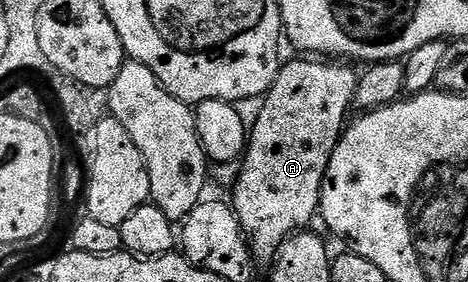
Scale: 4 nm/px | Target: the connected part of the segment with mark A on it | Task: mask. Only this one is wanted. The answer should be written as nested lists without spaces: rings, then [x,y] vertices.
[[[303,60],[307,62],[291,62],[282,67],[280,69],[279,74],[275,77],[275,83],[271,85],[271,89],[267,91],[265,97],[262,99],[261,105],[263,107],[260,108],[259,110],[259,115],[256,116],[255,122],[253,118],[253,125],[250,127],[249,130],[249,137],[247,140],[247,148],[246,151],[241,159],[241,166],[244,166],[244,170],[240,172],[239,174],[239,179],[236,180],[235,182],[235,195],[232,196],[232,198],[229,198],[230,205],[233,207],[235,211],[235,215],[237,216],[237,220],[241,224],[241,232],[243,233],[243,239],[247,241],[247,247],[251,250],[251,257],[254,259],[256,263],[259,262],[267,262],[270,263],[272,259],[274,259],[275,255],[278,254],[279,249],[281,248],[281,244],[283,241],[285,241],[286,238],[290,238],[291,235],[293,234],[298,234],[300,231],[302,231],[304,228],[310,227],[307,226],[311,222],[311,217],[318,215],[320,213],[320,208],[319,208],[319,197],[321,196],[321,192],[323,191],[323,181],[325,180],[325,172],[329,168],[329,160],[331,159],[331,154],[332,152],[335,151],[337,148],[337,144],[339,143],[339,137],[343,134],[343,131],[345,127],[348,125],[349,122],[349,117],[347,118],[347,109],[352,109],[354,100],[355,100],[355,89],[359,86],[359,74],[356,73],[356,71],[351,71],[350,68],[352,67],[347,64],[340,64],[338,61],[335,60]]]

